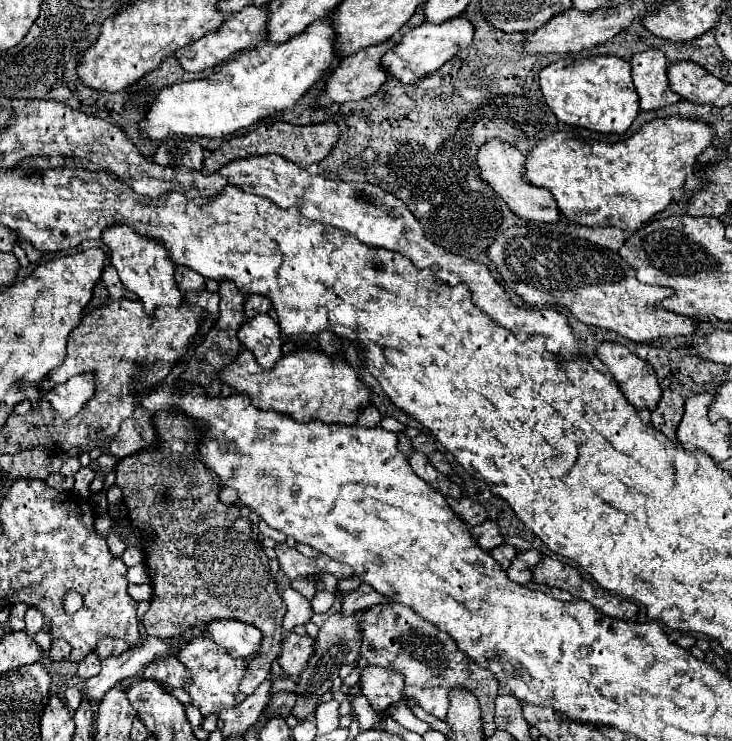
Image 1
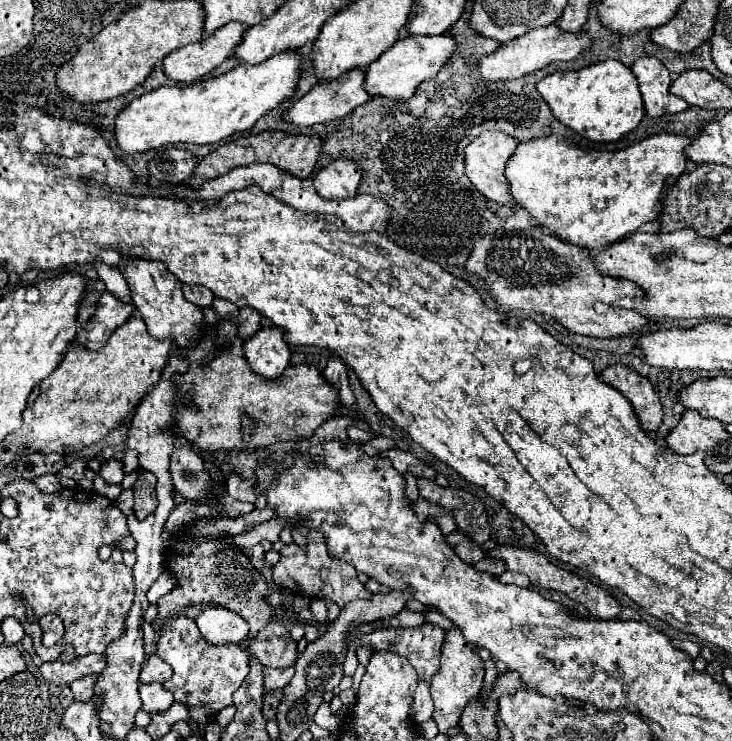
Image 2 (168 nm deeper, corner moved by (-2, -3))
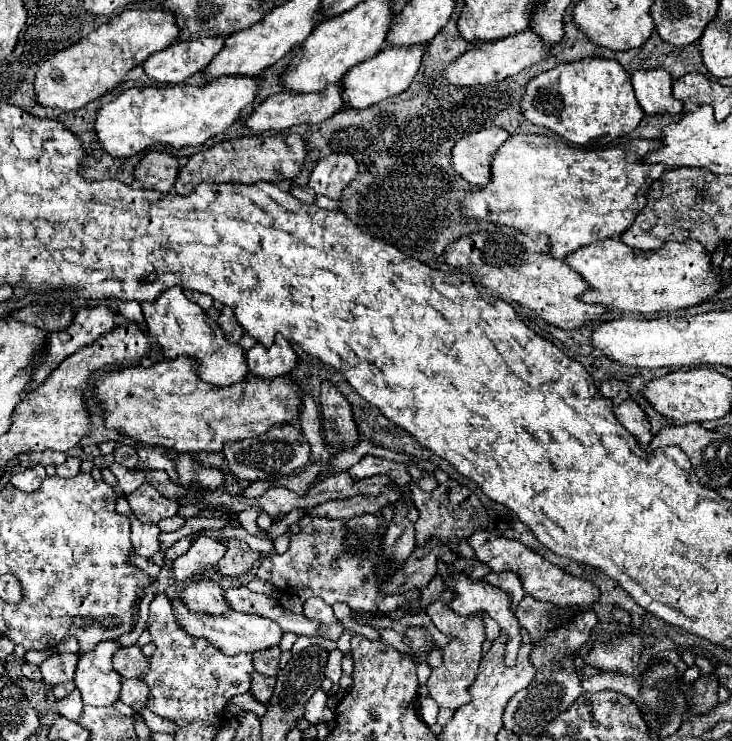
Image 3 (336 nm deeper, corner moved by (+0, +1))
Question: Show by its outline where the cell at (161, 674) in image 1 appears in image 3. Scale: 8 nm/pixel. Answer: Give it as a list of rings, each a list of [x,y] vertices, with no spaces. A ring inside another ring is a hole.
[[[135,644],[129,648],[119,648],[115,652],[113,666],[115,666],[115,672],[119,672],[123,678],[139,678],[141,674],[147,672],[149,662],[143,656],[141,648]]]

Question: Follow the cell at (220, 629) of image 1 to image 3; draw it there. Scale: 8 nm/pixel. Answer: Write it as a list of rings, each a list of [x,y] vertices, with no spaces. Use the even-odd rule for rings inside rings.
[[[201,576],[185,586],[181,592],[185,606],[191,612],[209,612],[209,614],[223,614],[229,610],[227,602],[221,596],[221,586],[215,584],[211,578]]]

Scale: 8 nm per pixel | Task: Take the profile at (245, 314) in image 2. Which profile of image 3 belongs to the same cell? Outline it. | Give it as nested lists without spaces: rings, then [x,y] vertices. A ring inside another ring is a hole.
[[[223,308],[219,318],[217,318],[217,324],[221,328],[221,332],[225,334],[225,338],[231,342],[231,344],[237,344],[239,338],[243,336],[243,328],[237,324],[233,312],[229,308]]]

